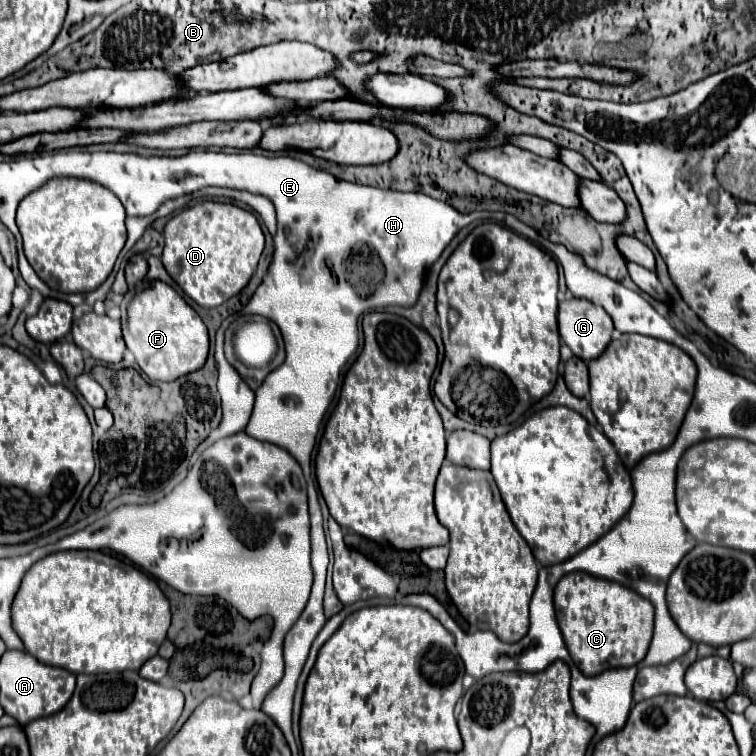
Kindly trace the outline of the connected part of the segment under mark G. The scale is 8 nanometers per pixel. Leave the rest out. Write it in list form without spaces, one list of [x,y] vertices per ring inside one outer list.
[[[582,298],[560,302],[558,326],[564,344],[574,352],[574,356],[586,362],[604,352],[614,332],[608,312]]]

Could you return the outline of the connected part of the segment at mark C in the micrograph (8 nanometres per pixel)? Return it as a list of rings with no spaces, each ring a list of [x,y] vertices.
[[[586,572],[566,574],[556,584],[554,608],[566,648],[578,670],[586,676],[604,672],[608,662],[610,668],[636,666],[648,652],[654,628],[654,606],[622,584],[594,578]]]

